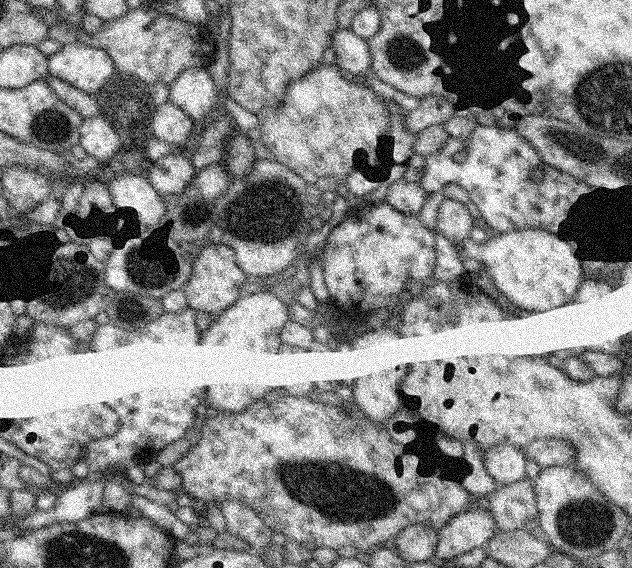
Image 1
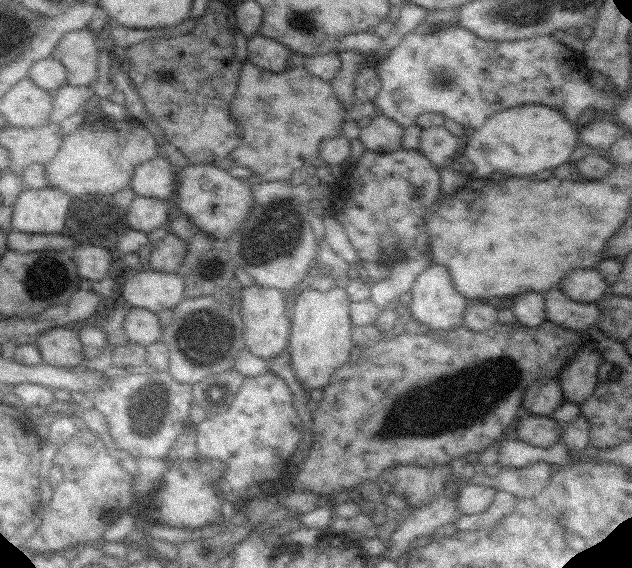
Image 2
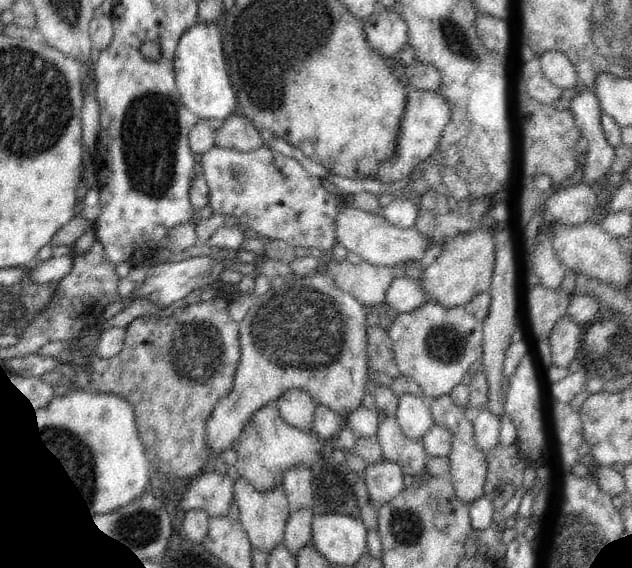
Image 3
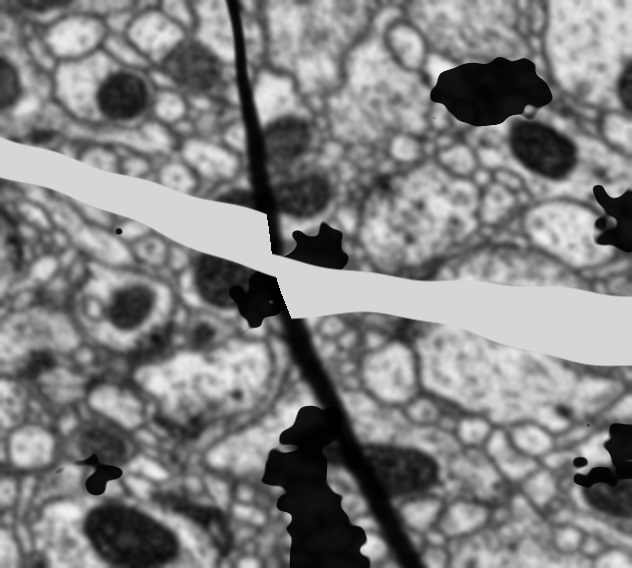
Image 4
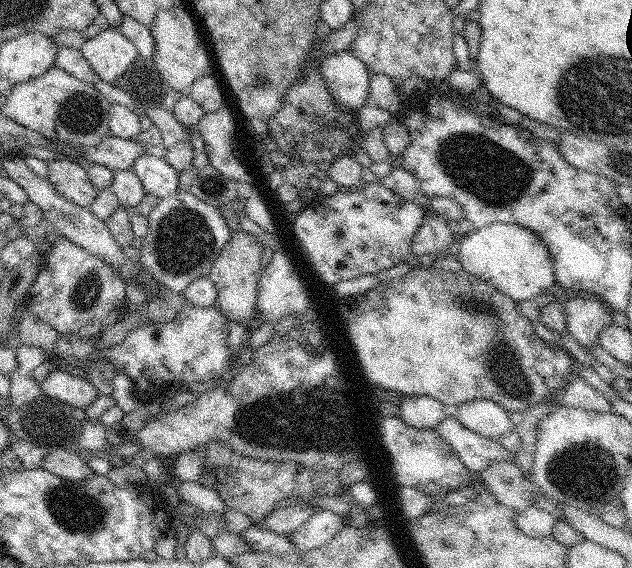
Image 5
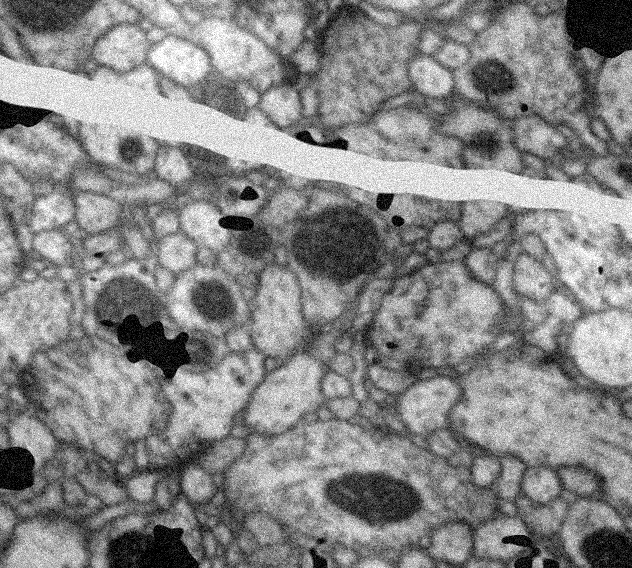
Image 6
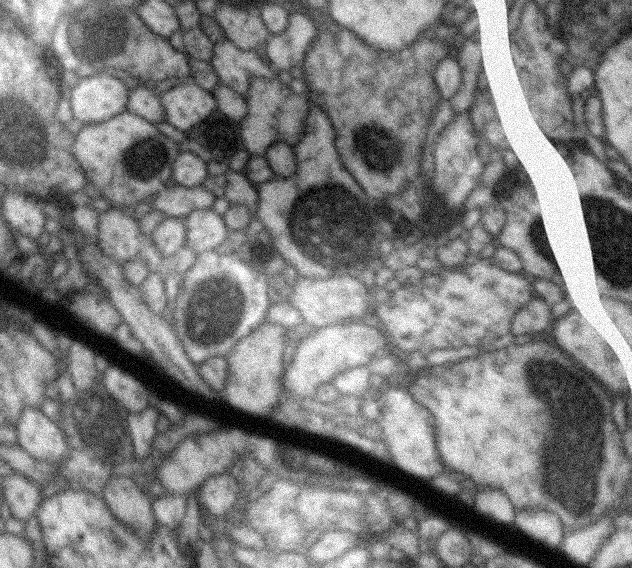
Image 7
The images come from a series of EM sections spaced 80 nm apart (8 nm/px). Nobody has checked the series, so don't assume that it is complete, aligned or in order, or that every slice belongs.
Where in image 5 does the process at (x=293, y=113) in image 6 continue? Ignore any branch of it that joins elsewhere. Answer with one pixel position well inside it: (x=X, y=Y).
(x=207, y=91)

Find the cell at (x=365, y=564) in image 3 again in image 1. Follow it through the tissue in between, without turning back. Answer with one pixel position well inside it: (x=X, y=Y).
(x=85, y=103)

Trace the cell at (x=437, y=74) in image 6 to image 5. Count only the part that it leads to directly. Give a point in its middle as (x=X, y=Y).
(x=348, y=79)

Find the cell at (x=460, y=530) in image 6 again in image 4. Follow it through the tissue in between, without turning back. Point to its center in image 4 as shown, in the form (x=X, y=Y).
(x=422, y=513)

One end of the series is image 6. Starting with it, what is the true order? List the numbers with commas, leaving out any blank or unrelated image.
6, 1, 2, 4, 5, 7, 3

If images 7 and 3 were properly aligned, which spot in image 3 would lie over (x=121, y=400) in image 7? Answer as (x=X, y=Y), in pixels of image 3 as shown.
(x=576, y=338)

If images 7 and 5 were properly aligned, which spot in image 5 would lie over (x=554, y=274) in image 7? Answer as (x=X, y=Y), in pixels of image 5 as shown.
(x=455, y=194)

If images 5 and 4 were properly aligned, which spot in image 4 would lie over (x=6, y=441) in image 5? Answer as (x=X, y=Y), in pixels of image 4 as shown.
(x=53, y=459)

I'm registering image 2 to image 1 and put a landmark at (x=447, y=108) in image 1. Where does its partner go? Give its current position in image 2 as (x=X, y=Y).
(x=368, y=45)

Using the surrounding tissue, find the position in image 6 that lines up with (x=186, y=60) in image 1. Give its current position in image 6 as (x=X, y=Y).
(x=277, y=80)

